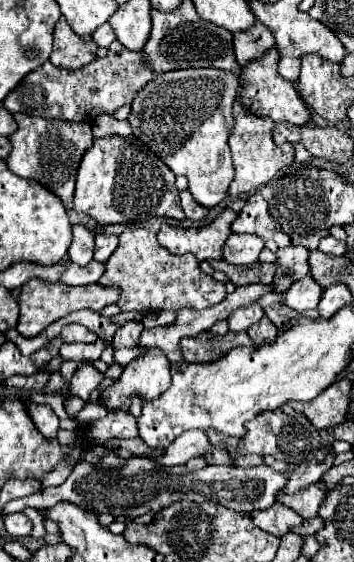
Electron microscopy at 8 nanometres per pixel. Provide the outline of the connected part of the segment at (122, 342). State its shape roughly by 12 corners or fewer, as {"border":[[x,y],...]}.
{"border":[[128,322],[118,328],[112,348],[136,348],[142,324]]}

